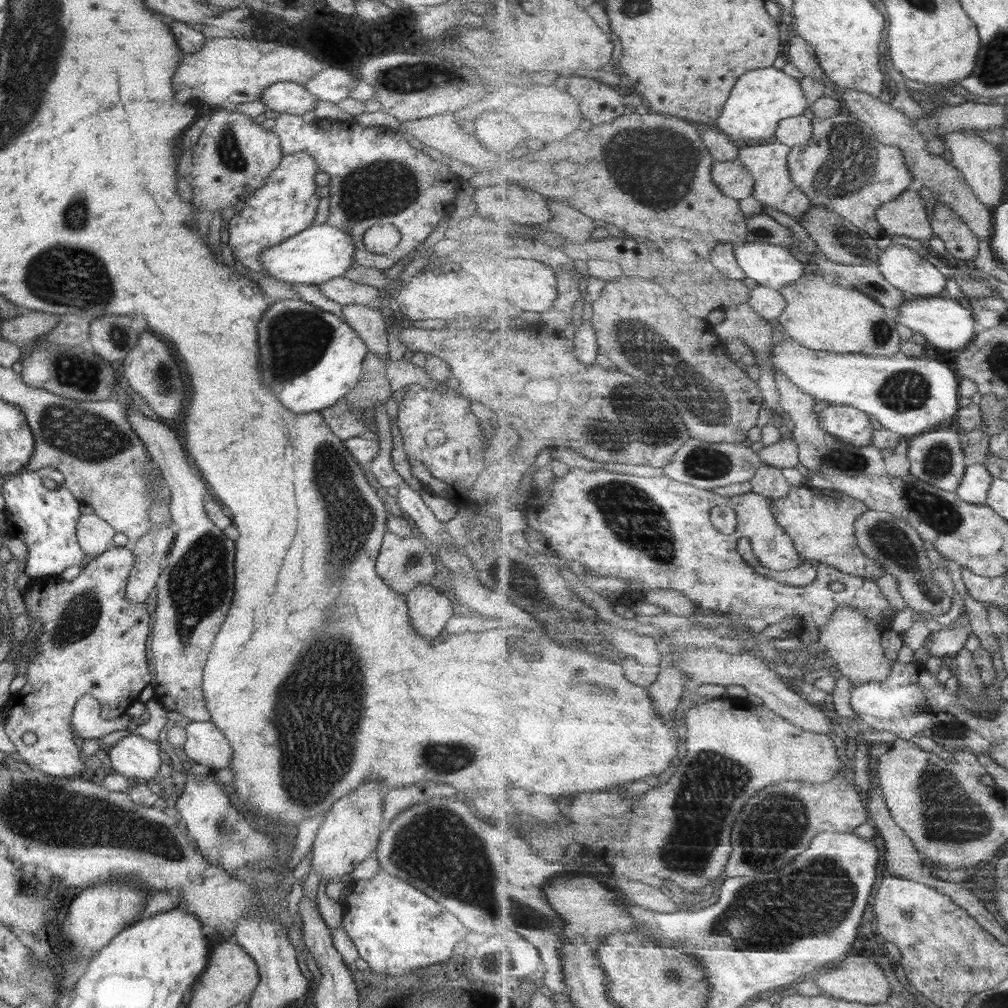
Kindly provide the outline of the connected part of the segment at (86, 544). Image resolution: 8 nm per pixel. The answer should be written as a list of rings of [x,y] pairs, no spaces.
[[[83,510],[75,526],[75,537],[85,555],[97,556],[110,547],[116,533],[113,528],[92,512]]]

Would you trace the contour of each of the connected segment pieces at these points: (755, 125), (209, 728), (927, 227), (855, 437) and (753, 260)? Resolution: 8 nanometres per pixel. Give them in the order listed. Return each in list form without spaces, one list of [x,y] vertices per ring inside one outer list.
[[[770,66],[751,70],[740,78],[741,80],[734,85],[733,96],[728,98],[724,106],[723,114],[714,124],[721,134],[725,133],[732,142],[739,145],[748,140],[773,141],[782,121],[801,117],[807,107],[811,107],[799,84],[800,80],[785,74],[779,68]]]
[[[190,720],[184,724],[184,729],[186,730],[186,741],[183,743],[183,752],[191,760],[213,771],[229,766],[233,756],[231,746],[229,746],[228,740],[211,721]]]
[[[914,186],[899,198],[881,205],[876,217],[887,236],[911,237],[926,242],[935,232],[926,205]]]
[[[831,404],[817,410],[821,426],[841,441],[864,447],[872,444],[872,416],[855,406]]]
[[[749,242],[735,246],[737,262],[749,278],[759,285],[780,291],[804,277],[803,262],[799,262],[789,249],[774,244]]]

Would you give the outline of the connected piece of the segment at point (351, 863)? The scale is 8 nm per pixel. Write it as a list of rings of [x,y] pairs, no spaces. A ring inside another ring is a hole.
[[[369,781],[333,802],[323,813],[310,850],[311,873],[315,873],[320,880],[325,879],[326,882],[338,880],[343,874],[352,872],[372,850],[375,850],[381,831],[385,828],[382,819],[384,793],[381,783]]]

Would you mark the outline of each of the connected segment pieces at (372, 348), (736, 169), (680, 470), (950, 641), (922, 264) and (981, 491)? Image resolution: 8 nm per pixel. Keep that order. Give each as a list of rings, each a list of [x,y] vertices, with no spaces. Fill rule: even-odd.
[[[354,304],[342,306],[342,313],[344,323],[364,342],[366,350],[379,356],[385,366],[390,358],[383,312]]]
[[[739,158],[727,162],[716,161],[712,169],[713,180],[723,194],[740,201],[754,193],[755,179]]]
[[[693,437],[681,447],[675,453],[671,464],[663,467],[663,475],[678,482],[685,482],[695,487],[699,487],[704,490],[718,490],[720,487],[730,486],[731,484],[741,484],[741,482],[747,482],[755,478],[757,470],[764,466],[763,459],[758,452],[755,452],[753,448],[745,446],[742,443],[708,443]]]
[[[970,623],[967,627],[961,627],[961,629],[948,627],[939,629],[927,637],[928,652],[930,656],[953,658],[966,645],[971,633]]]
[[[891,243],[882,253],[879,258],[878,266],[879,271],[883,273],[883,276],[893,285],[906,292],[910,297],[931,297],[939,292],[945,290],[947,286],[948,276],[945,276],[933,265],[927,258],[923,258],[922,254],[919,254],[916,250],[909,248],[908,246]]]
[[[976,462],[966,468],[966,474],[956,493],[969,503],[986,505],[994,477],[983,462]]]

